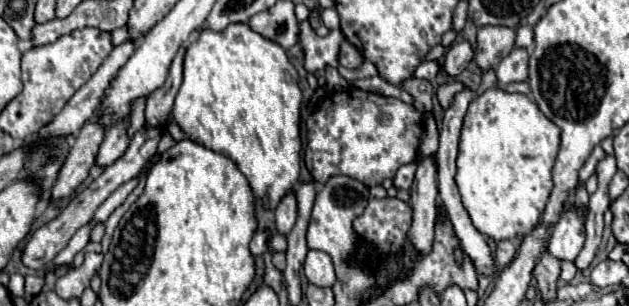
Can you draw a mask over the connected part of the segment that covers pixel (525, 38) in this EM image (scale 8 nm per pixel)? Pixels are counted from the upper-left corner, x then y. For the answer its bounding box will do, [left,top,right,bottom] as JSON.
[515,25,533,49]

